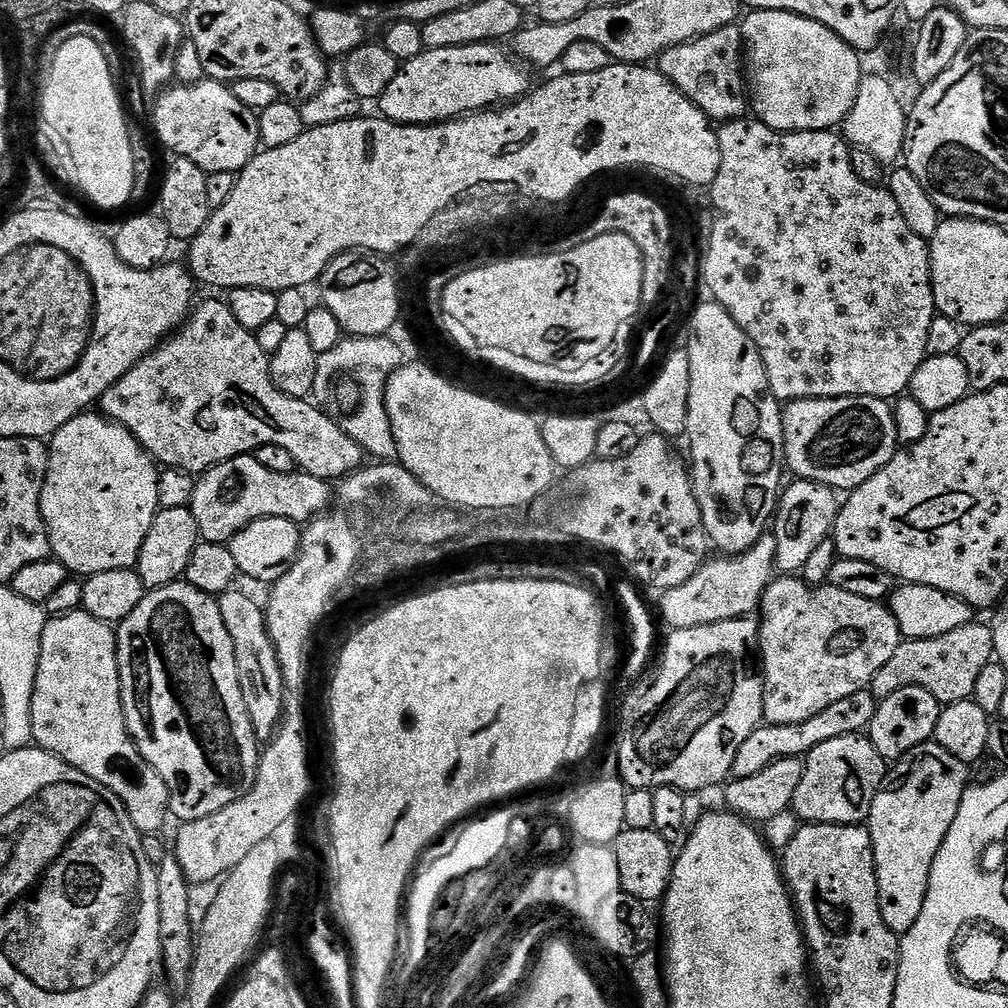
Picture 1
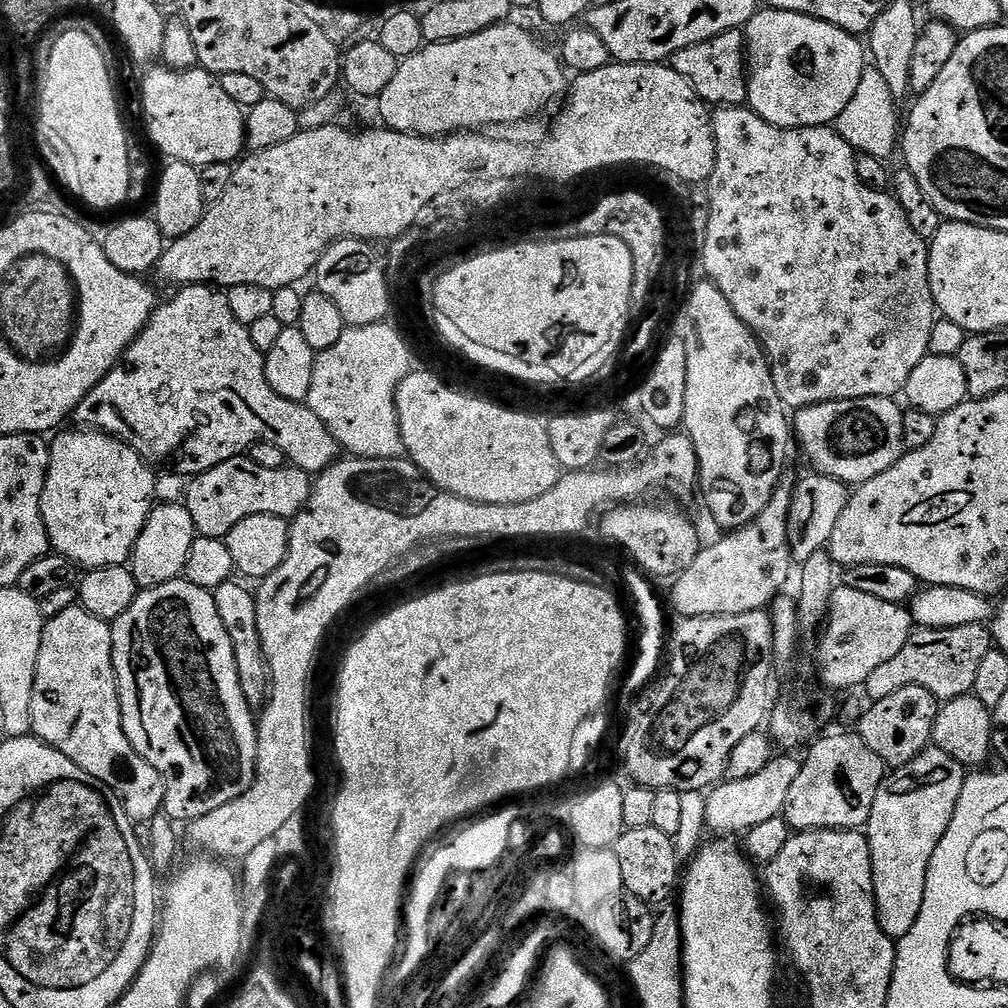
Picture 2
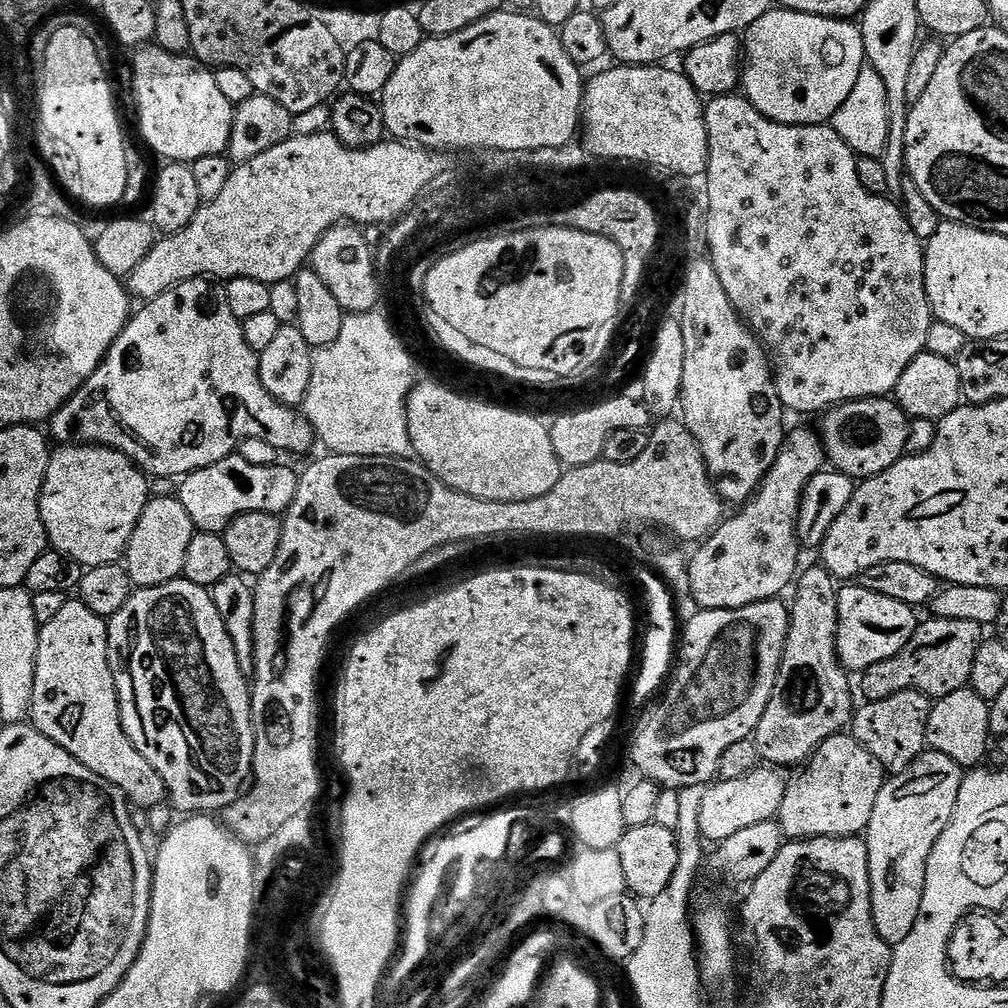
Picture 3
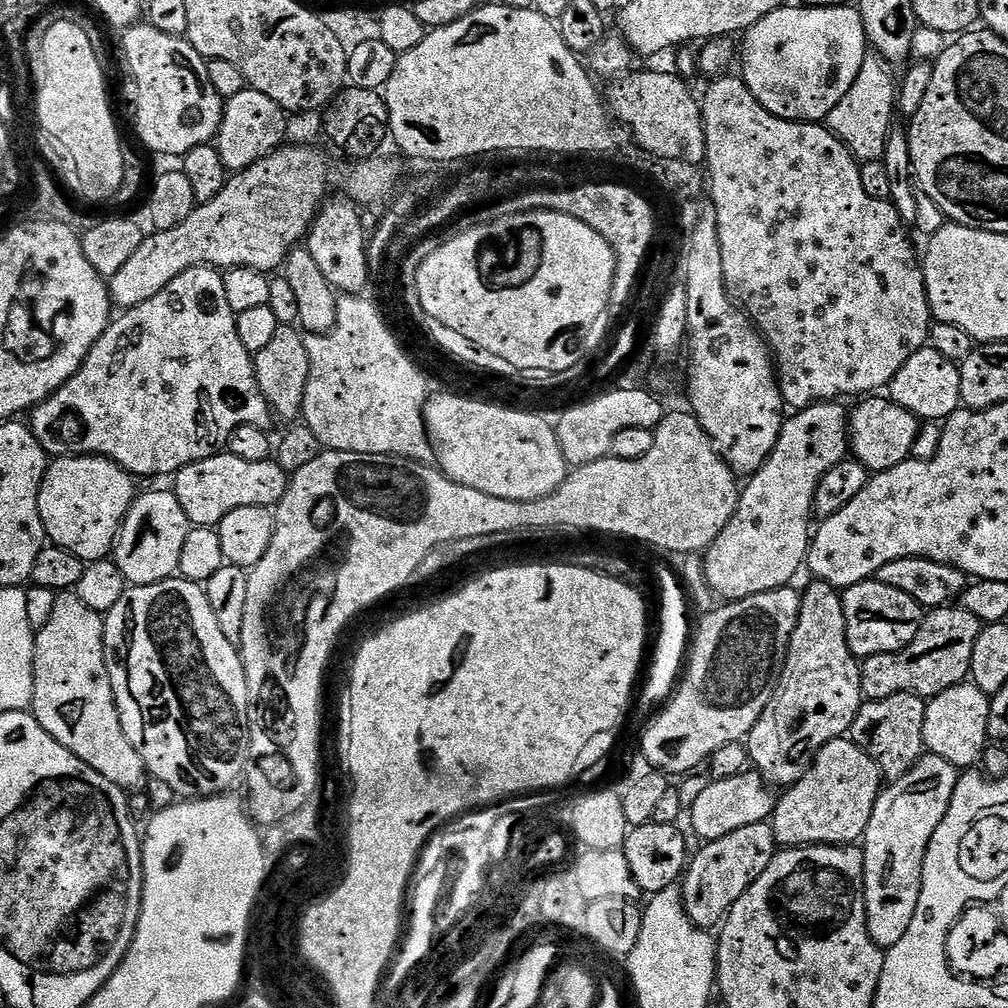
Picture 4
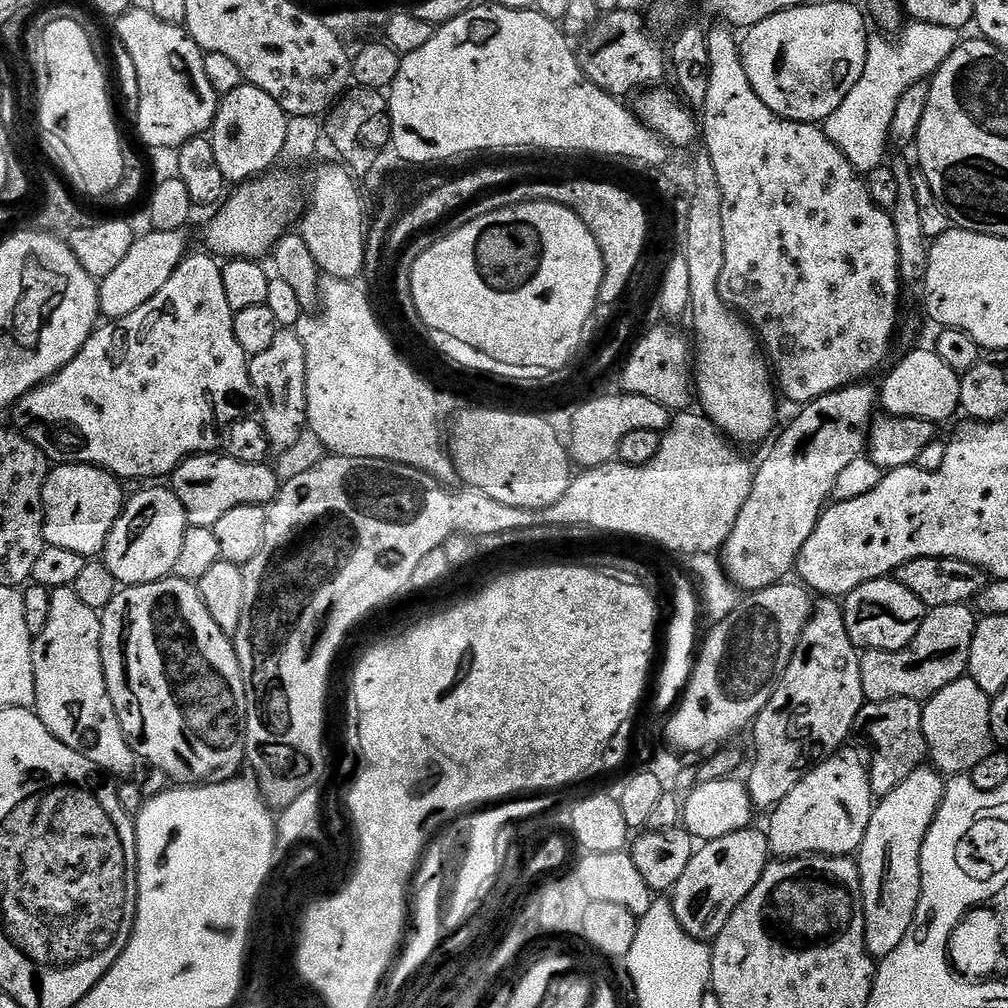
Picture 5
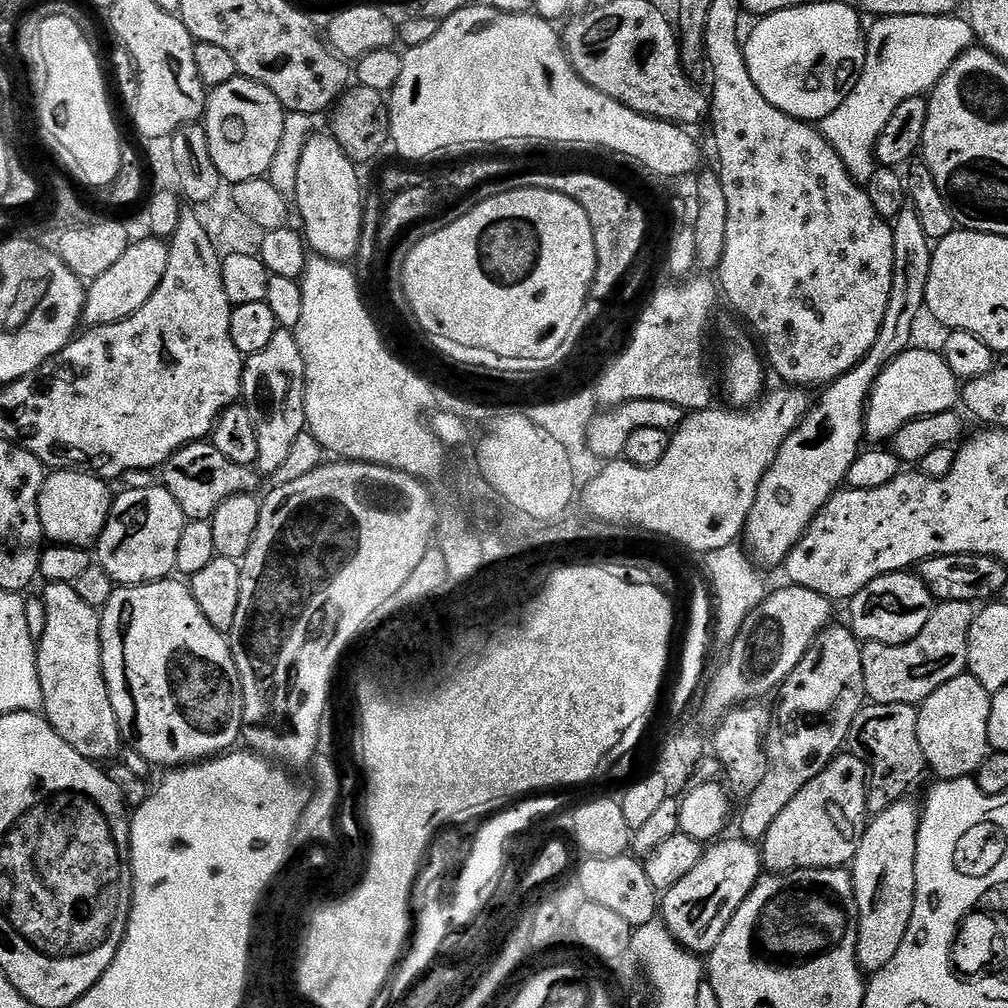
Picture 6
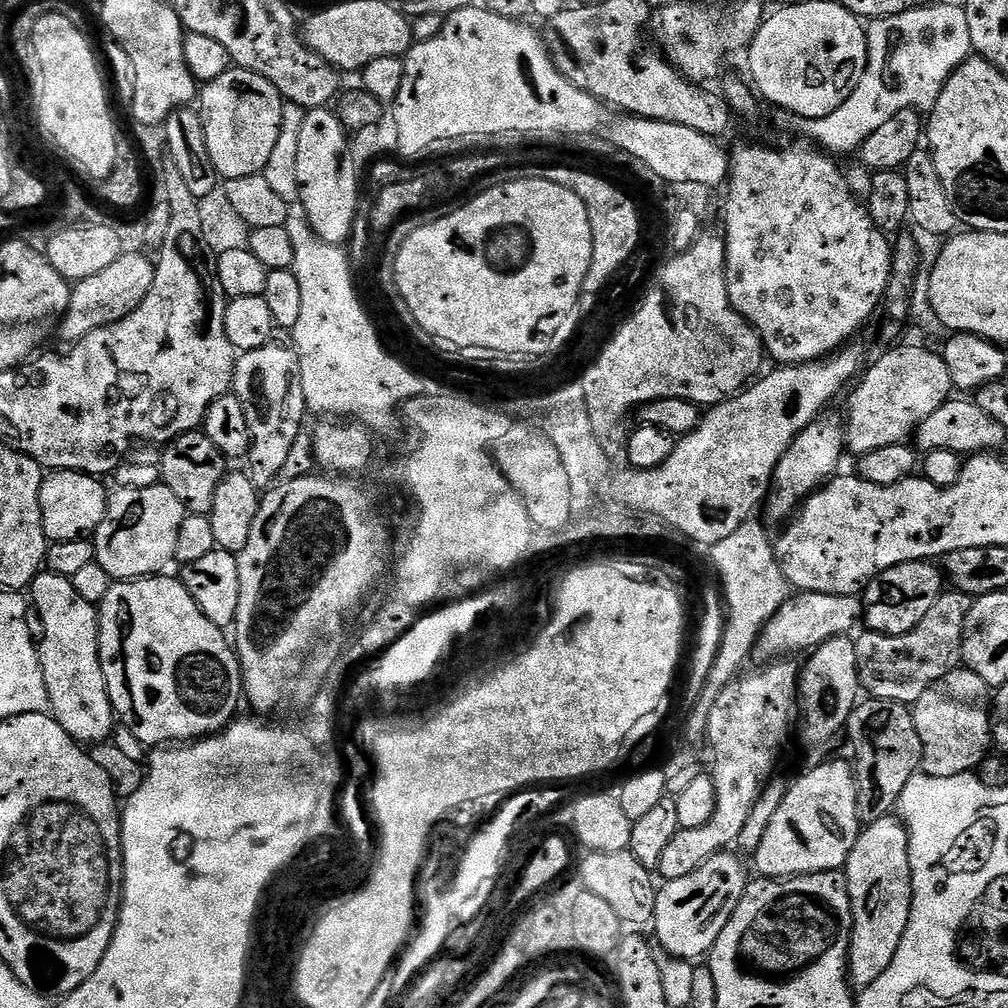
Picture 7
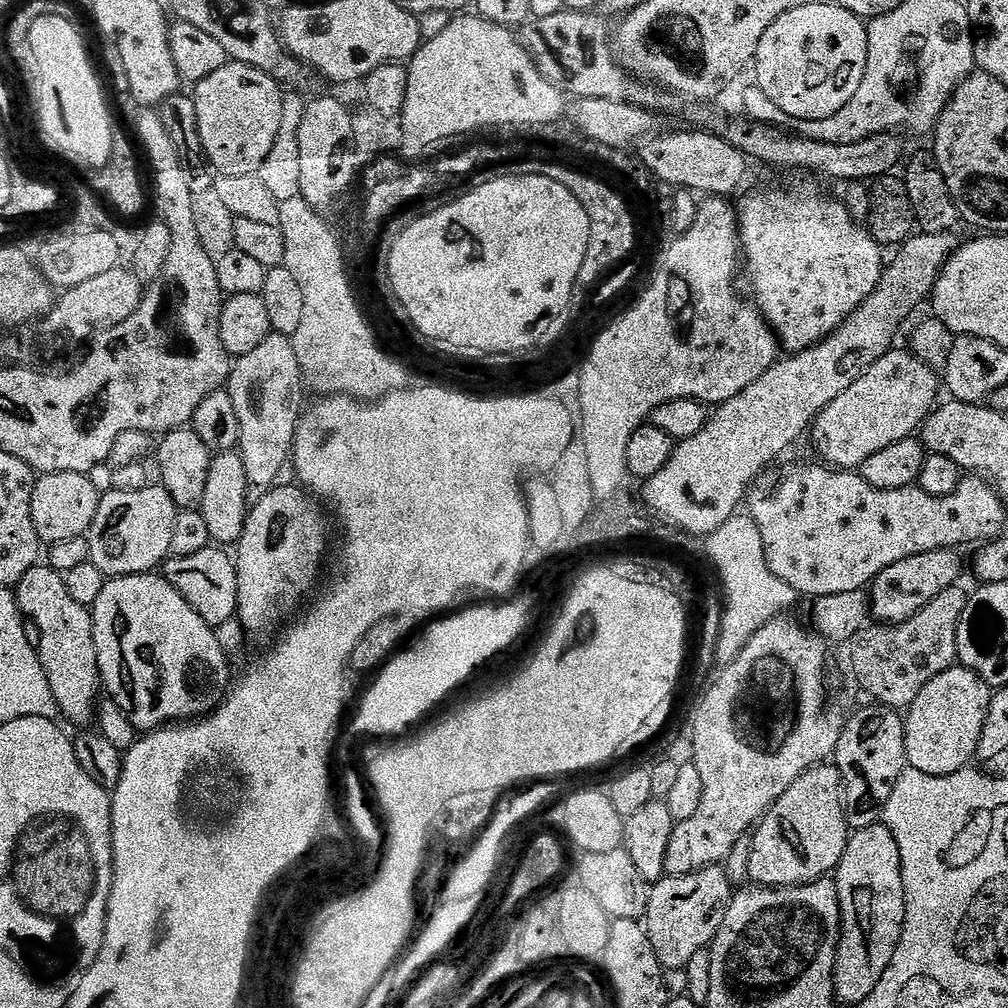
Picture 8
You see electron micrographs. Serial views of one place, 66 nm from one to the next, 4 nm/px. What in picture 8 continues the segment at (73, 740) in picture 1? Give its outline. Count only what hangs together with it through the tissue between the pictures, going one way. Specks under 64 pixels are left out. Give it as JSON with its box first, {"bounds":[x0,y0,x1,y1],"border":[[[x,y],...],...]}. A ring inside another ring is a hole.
{"bounds":[14,566,102,720],"border":[[[37,566],[27,572],[15,585],[14,595],[21,613],[36,623],[40,631],[38,651],[44,672],[60,704],[61,713],[72,720],[88,720],[97,715],[98,697],[102,692],[100,667],[96,657],[96,643],[92,629],[92,613],[79,604],[68,592],[68,581],[51,566]]]}

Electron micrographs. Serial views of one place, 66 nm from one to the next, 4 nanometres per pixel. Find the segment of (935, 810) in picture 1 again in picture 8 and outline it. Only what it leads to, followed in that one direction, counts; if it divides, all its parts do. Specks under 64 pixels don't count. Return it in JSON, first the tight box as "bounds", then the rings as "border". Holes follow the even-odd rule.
{"bounds":[832,826,904,1006],"border":[[[873,826],[859,829],[859,831],[849,839],[848,845],[844,847],[840,865],[837,866],[834,873],[834,879],[836,882],[836,889],[838,890],[838,898],[840,899],[840,911],[838,913],[838,919],[840,919],[840,932],[838,928],[836,965],[832,967],[832,986],[837,1001],[843,1002],[843,1000],[845,1000],[846,1003],[852,1004],[852,1006],[858,1006],[874,991],[878,986],[880,979],[886,974],[886,966],[890,966],[890,958],[894,958],[894,950],[898,946],[902,926],[904,925],[904,879],[902,878],[902,870],[900,869],[900,851],[896,845],[895,838],[892,837],[892,833],[888,831],[887,827]]]}

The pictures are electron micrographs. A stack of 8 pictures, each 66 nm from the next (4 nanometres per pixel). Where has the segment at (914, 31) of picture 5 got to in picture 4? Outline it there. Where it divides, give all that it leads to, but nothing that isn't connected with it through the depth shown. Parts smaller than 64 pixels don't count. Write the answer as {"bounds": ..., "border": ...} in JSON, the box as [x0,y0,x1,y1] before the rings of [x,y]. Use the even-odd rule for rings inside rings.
{"bounds":[826,54,898,161],"border":[[[869,54],[862,62],[862,70],[858,70],[858,78],[854,78],[854,86],[846,90],[846,98],[830,110],[826,127],[851,150],[857,161],[879,160],[883,157],[888,134],[894,127],[892,112],[898,108],[898,84],[890,73],[889,65],[879,56]]]}

